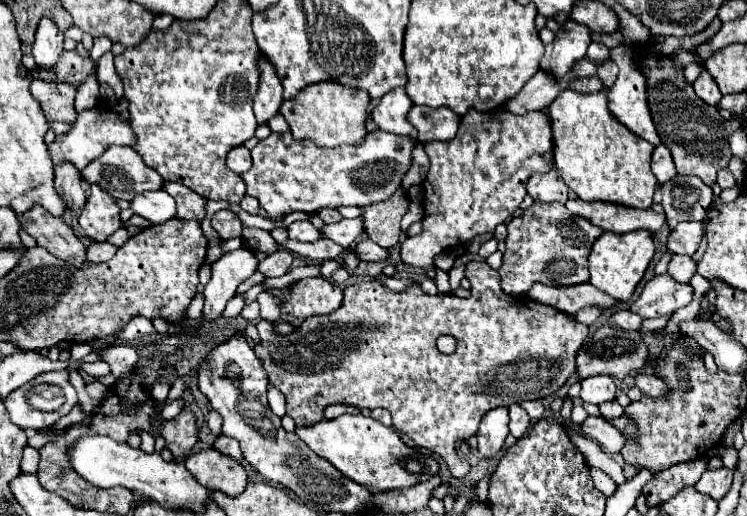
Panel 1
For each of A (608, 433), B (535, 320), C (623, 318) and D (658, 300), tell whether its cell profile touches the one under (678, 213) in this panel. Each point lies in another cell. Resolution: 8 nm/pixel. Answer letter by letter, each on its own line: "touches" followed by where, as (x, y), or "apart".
A: apart
B: apart
C: apart
D: apart

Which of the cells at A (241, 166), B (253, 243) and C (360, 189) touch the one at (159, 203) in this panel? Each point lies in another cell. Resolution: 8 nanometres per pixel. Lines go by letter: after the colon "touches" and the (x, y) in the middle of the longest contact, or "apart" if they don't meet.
A: apart
B: apart
C: apart

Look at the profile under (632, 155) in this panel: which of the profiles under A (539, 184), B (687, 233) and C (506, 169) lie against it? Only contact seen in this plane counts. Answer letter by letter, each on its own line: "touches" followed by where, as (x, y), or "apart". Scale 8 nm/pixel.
A: touches (560, 175)
B: apart
C: touches (552, 134)

